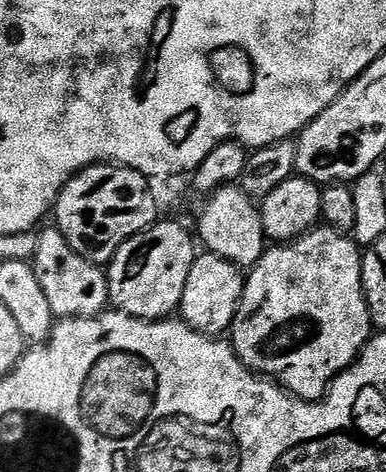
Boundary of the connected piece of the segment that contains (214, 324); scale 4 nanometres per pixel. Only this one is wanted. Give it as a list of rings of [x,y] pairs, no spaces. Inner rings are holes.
[[[209,252],[199,253],[192,264],[192,272],[188,272],[188,284],[184,284],[181,321],[207,338],[225,335],[234,322],[245,287],[243,271],[234,263]]]

